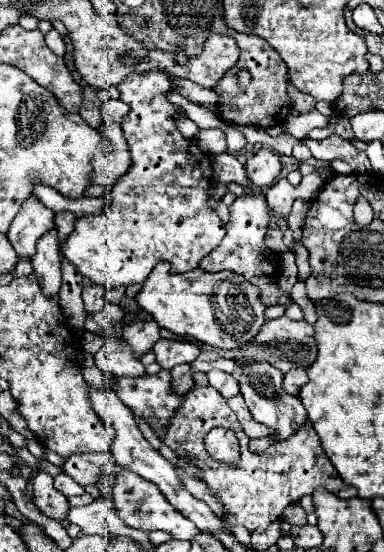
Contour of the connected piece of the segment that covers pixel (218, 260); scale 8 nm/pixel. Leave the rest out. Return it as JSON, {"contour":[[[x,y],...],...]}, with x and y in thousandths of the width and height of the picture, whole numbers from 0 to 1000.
{"contour":[[[667,351],[667,355],[620,355],[609,362],[609,370],[599,373],[599,402],[589,406],[589,428],[583,435],[573,438],[573,446],[563,453],[552,453],[526,475],[521,475],[521,486],[536,489],[536,493],[573,493],[578,486],[599,486],[620,496],[635,496],[661,518],[677,522],[677,543],[693,551],[693,554],[719,554],[719,551],[734,551],[734,554],[755,554],[766,543],[755,533],[740,533],[729,525],[729,514],[724,514],[724,486],[729,486],[729,467],[719,457],[708,457],[693,438],[688,438],[688,428],[693,428],[693,417],[698,417],[698,388],[693,388],[693,359],[688,351]]]}

